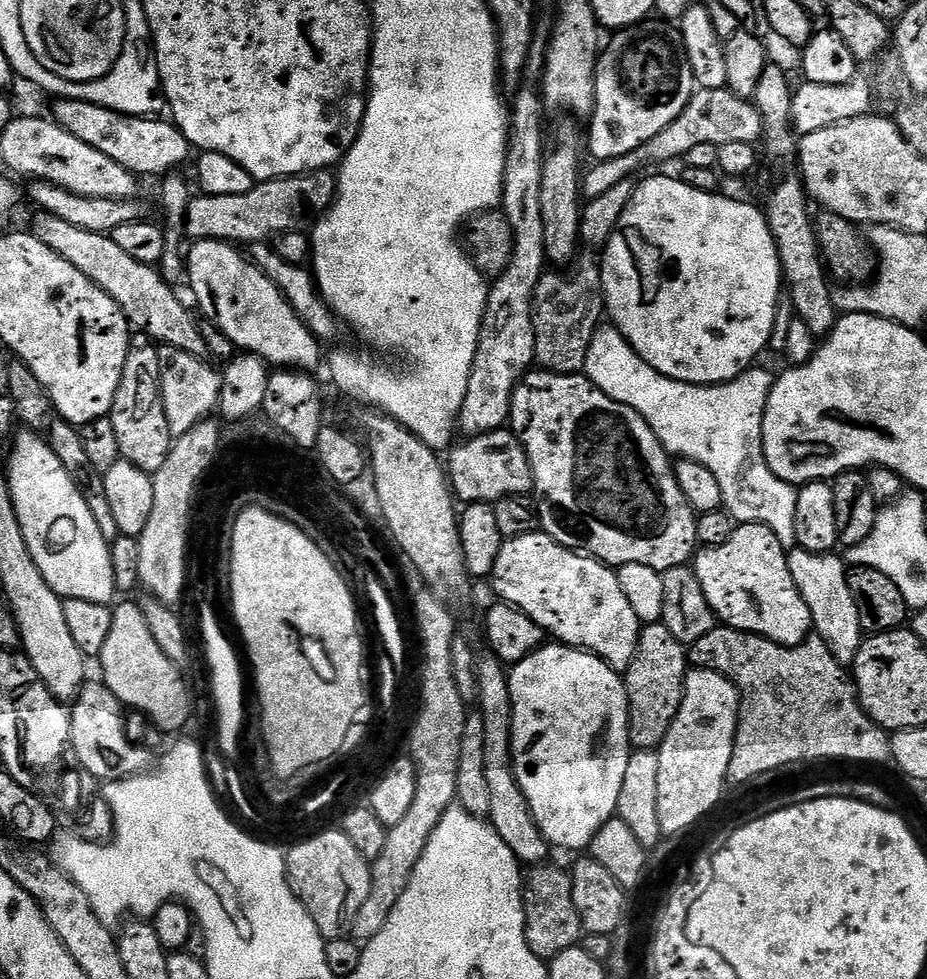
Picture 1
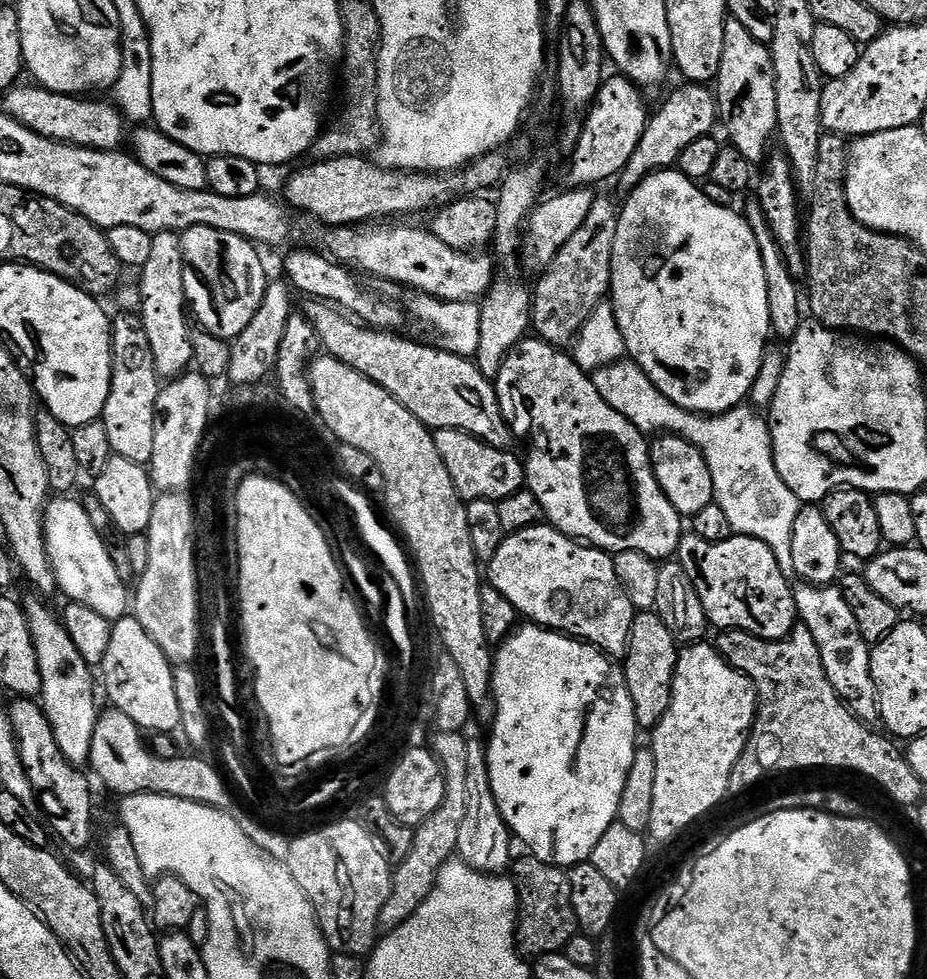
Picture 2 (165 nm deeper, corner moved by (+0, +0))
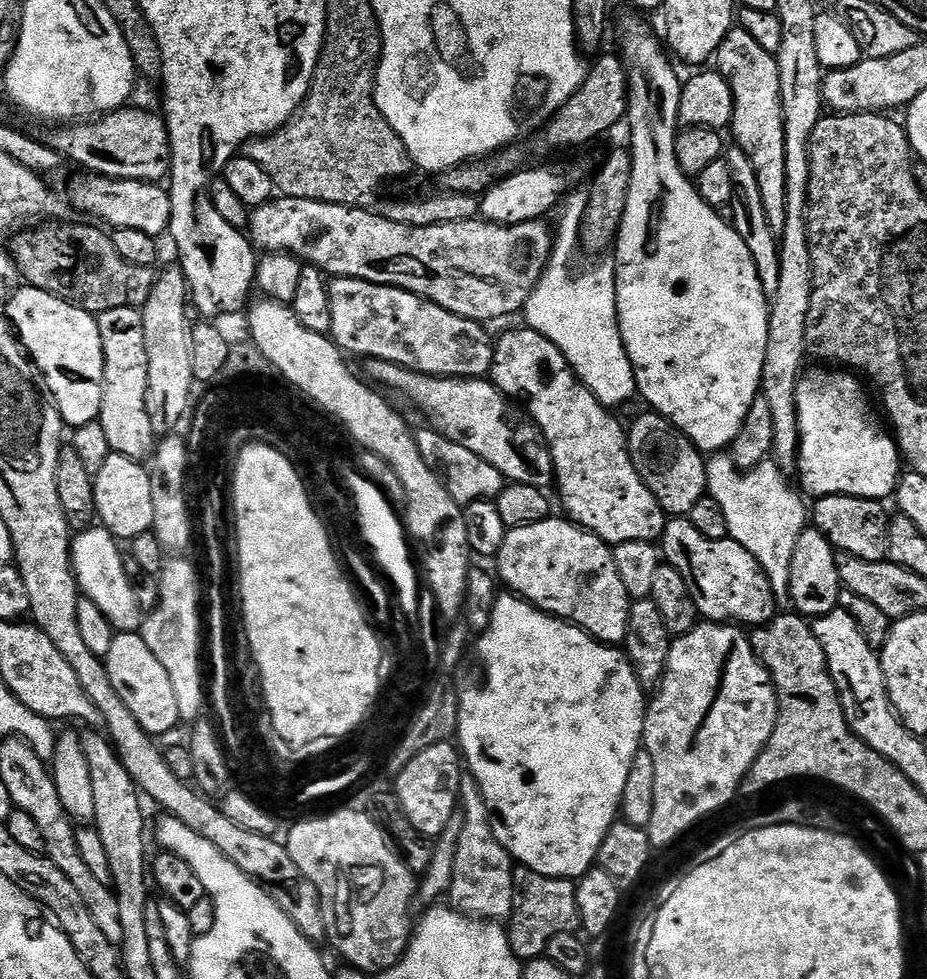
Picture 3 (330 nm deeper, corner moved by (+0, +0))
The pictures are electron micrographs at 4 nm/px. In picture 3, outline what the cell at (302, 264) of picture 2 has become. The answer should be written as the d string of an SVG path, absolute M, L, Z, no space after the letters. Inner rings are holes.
M335 277L329 283L330 316L332 330L330 339L345 354L353 352L368 360L394 362L403 368L409 368L431 376L453 376L475 380L491 373L492 359L496 353L494 336L487 332L485 325L478 320L462 318L426 298L389 284L375 284L358 278Z

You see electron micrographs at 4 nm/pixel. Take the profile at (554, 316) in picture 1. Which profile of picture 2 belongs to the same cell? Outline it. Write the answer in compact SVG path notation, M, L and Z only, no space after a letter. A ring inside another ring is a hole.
M597 195L590 206L590 215L582 221L582 227L571 236L566 246L562 246L562 250L558 250L558 254L554 254L550 266L539 273L537 280L540 281L536 288L534 284L531 289L531 331L558 350L575 345L577 336L595 308L609 295L614 238L618 234L619 221L618 204L608 196Z

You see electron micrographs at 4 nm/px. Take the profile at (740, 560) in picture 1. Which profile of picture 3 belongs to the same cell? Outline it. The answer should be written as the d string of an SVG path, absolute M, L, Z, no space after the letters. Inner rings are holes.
M672 518L664 526L662 556L686 578L686 586L690 586L690 595L705 621L759 626L777 615L774 592L762 566L737 540L711 540L698 534L687 518Z

